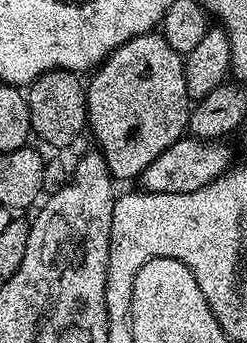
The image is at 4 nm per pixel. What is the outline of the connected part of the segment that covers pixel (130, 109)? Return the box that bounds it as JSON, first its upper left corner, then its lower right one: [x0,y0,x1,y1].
[87,32,193,182]

